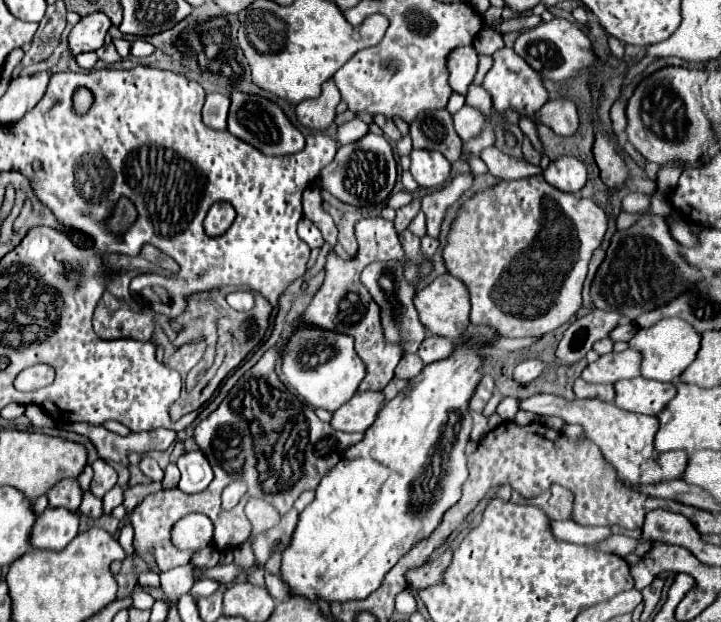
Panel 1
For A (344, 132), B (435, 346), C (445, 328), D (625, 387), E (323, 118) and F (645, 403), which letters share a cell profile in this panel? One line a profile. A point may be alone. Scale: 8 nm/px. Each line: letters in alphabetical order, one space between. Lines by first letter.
A
B
C
D F
E

